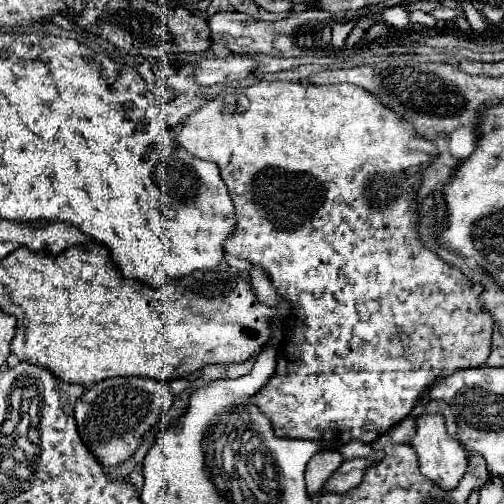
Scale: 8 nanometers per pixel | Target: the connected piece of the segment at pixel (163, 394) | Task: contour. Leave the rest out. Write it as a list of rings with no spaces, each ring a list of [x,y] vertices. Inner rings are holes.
[[[117,377],[85,389],[75,405],[75,421],[81,441],[87,443],[95,459],[107,469],[127,461],[141,445],[149,427],[173,405],[169,389],[161,381],[147,377]]]

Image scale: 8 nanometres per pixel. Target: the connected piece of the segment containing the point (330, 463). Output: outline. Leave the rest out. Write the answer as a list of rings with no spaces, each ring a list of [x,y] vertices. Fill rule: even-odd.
[[[319,451],[307,463],[307,469],[305,469],[305,481],[307,481],[309,495],[315,495],[341,463],[343,463],[343,457],[339,451]]]

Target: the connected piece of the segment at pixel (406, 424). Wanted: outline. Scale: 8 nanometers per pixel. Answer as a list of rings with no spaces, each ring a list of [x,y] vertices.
[[[407,417],[407,419],[399,421],[395,427],[391,427],[391,429],[387,431],[387,437],[389,437],[395,445],[409,443],[409,441],[415,437],[415,427],[417,427],[417,419],[415,419],[415,417]]]

